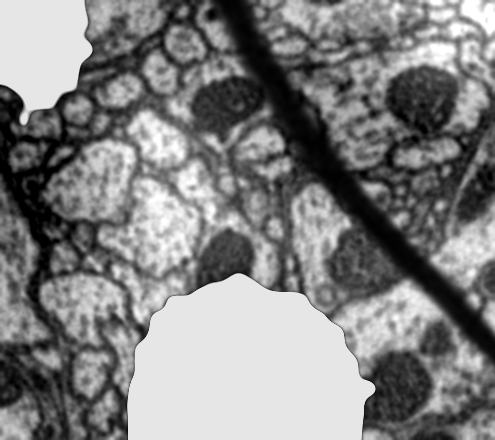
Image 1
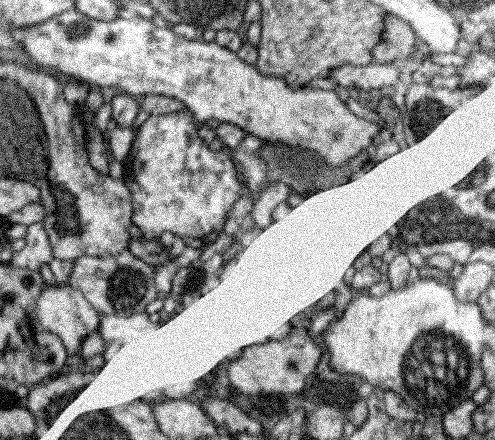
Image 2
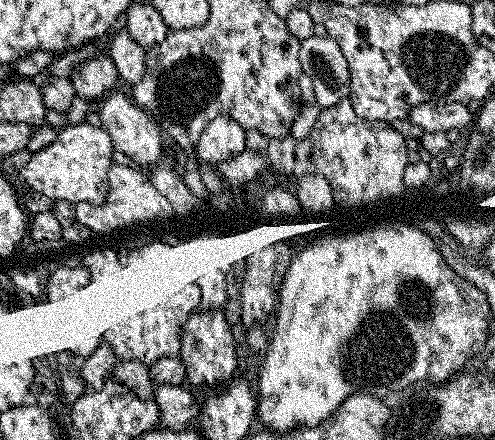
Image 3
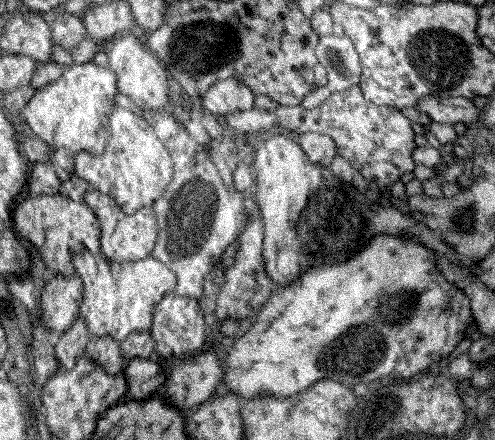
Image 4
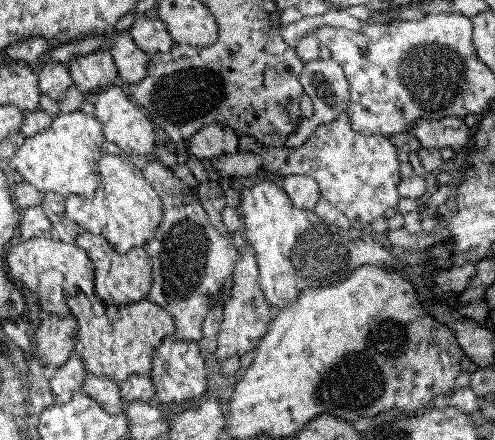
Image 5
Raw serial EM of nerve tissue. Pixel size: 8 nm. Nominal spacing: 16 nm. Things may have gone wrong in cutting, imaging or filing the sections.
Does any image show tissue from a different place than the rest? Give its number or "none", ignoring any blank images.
2

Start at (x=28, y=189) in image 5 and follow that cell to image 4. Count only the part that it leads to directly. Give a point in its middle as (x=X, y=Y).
(x=37, y=151)

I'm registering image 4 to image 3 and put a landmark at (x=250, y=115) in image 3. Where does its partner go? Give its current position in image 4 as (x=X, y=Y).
(x=262, y=84)

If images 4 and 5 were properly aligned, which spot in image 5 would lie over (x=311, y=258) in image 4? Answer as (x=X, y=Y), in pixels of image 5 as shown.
(x=306, y=281)

